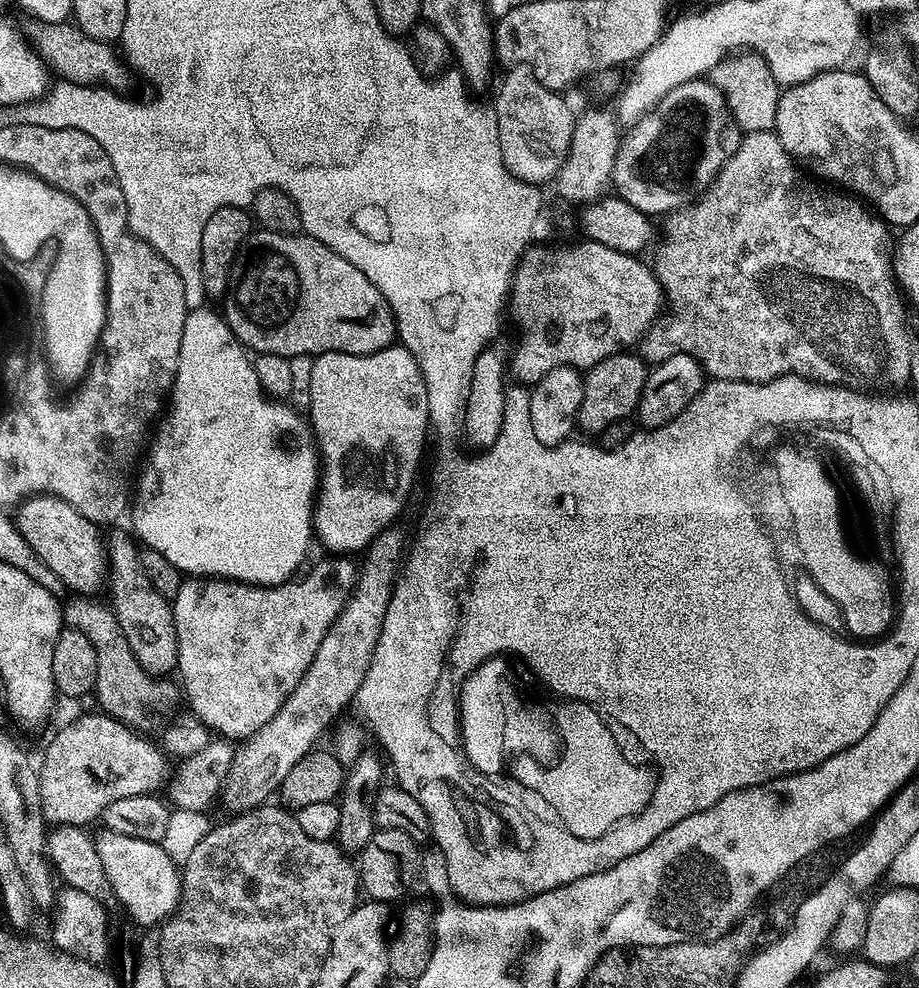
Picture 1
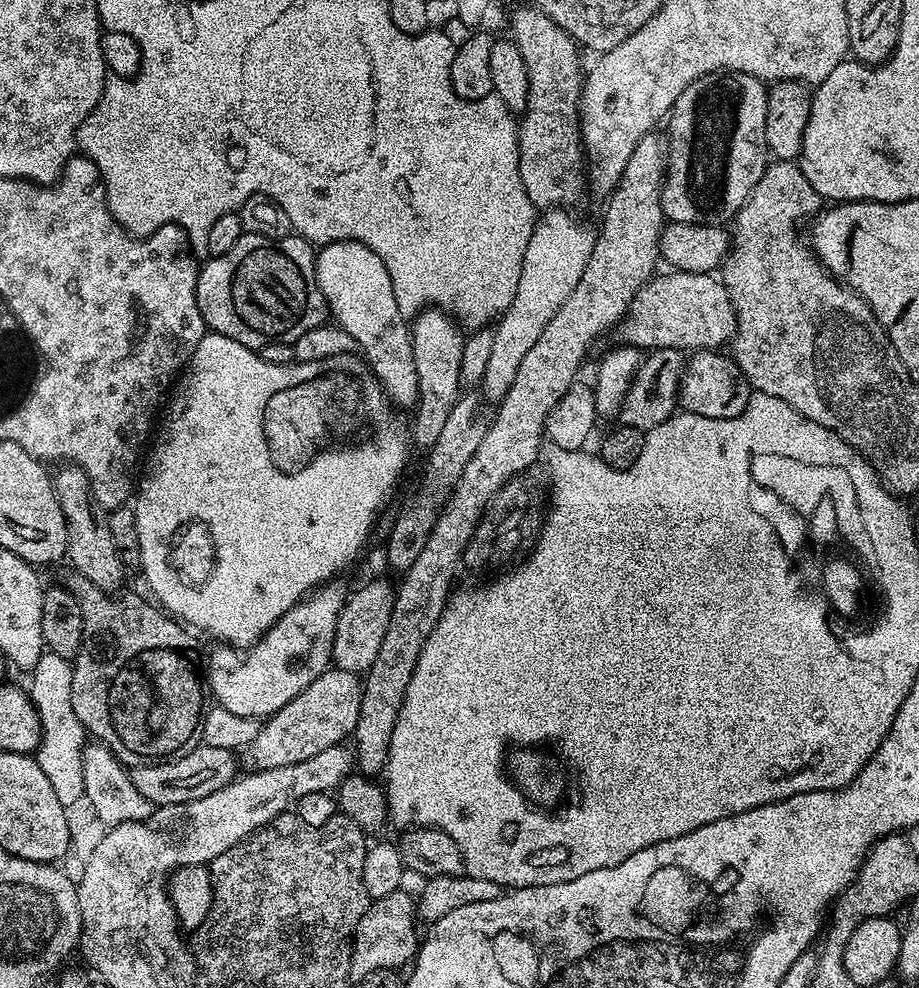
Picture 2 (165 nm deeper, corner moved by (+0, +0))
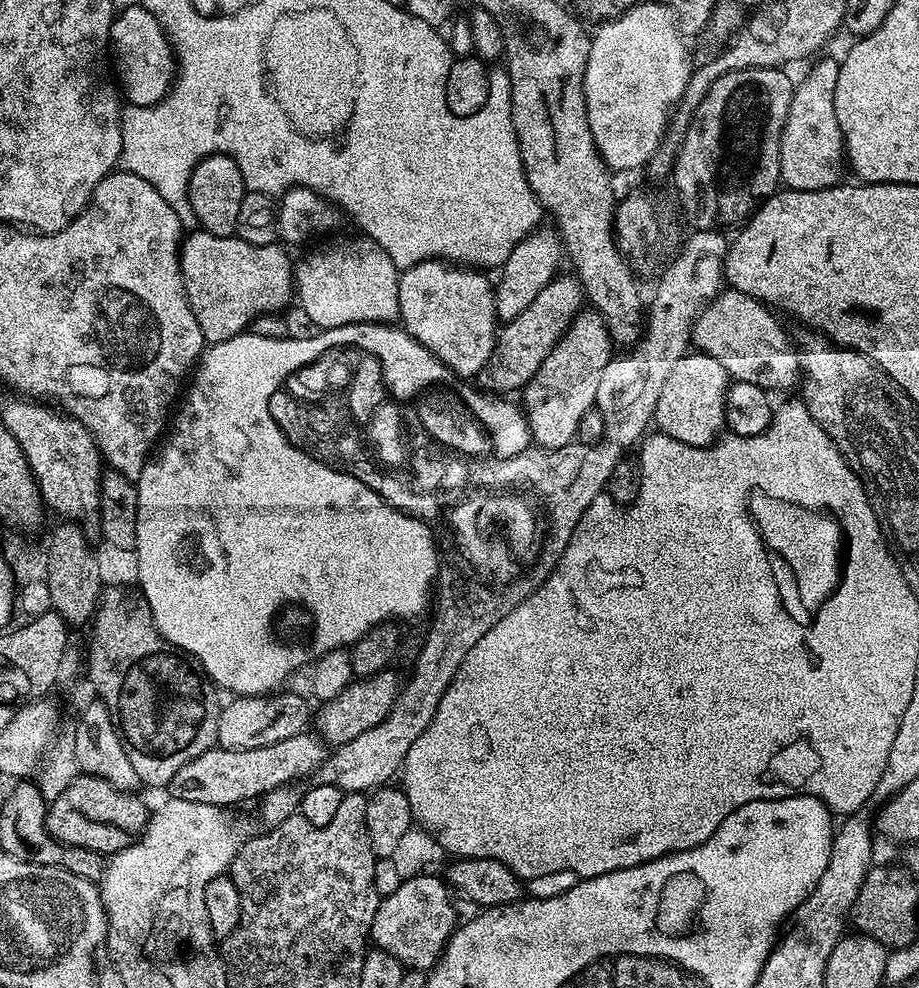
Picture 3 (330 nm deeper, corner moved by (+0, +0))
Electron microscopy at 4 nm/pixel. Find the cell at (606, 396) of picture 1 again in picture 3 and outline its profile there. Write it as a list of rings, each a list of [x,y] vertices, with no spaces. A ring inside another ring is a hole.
[[[692,350],[667,369],[664,389],[656,400],[656,424],[663,435],[695,448],[715,444],[726,428],[726,401],[730,396],[730,373],[727,366],[705,352]]]

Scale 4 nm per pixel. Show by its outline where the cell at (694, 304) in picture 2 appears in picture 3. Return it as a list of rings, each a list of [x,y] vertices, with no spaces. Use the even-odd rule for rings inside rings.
[[[724,290],[703,309],[692,326],[691,343],[721,360],[736,378],[750,378],[765,390],[792,388],[802,376],[802,356],[784,328],[761,301],[744,292]]]

